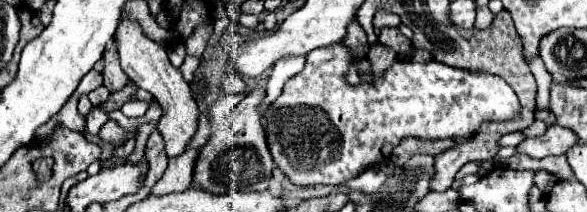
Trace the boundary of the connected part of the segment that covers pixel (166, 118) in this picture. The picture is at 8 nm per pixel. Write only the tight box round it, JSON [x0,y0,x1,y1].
[115,20,199,156]

